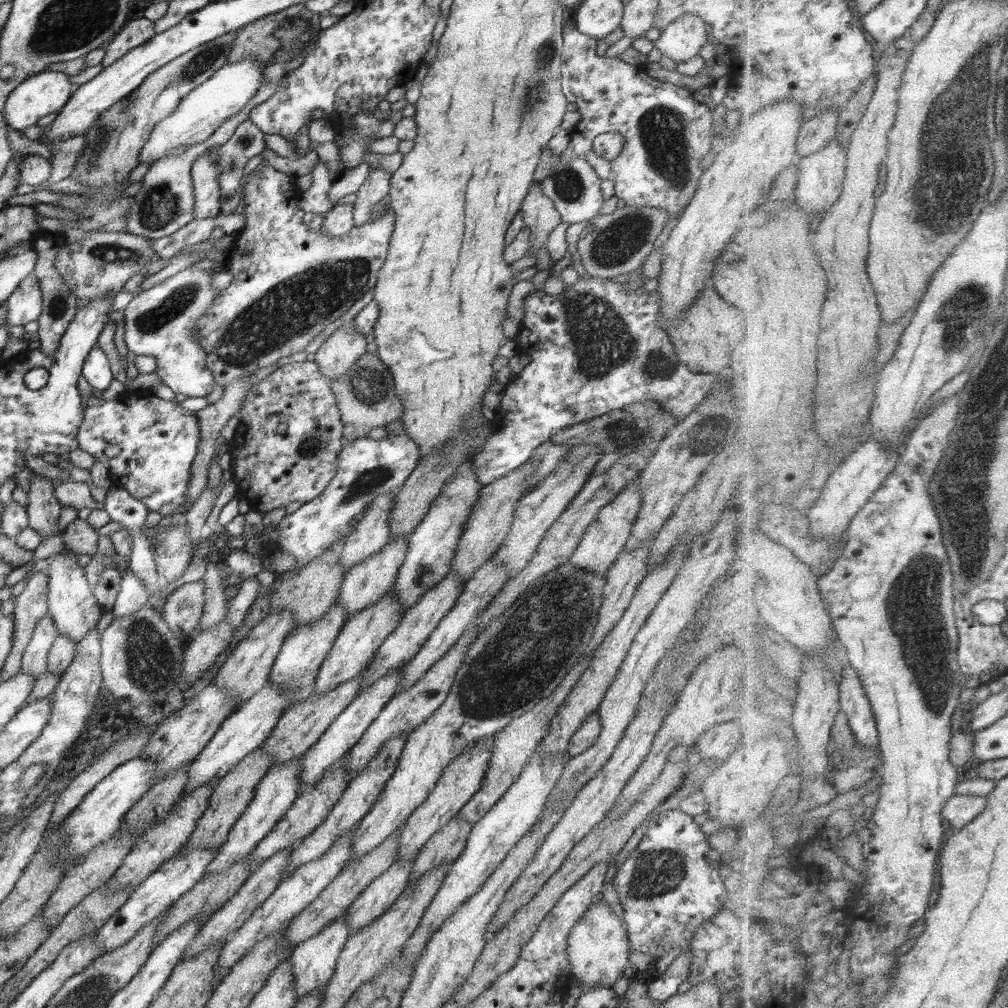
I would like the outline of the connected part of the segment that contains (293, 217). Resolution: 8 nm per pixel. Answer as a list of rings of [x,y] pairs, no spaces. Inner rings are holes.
[[[264,165],[259,169],[255,169],[255,171],[250,174],[246,178],[243,186],[244,202],[242,202],[242,204],[244,204],[244,228],[235,235],[232,250],[229,250],[225,257],[222,258],[224,263],[223,268],[229,273],[232,273],[234,280],[232,280],[230,286],[221,290],[216,295],[216,298],[208,307],[208,310],[199,316],[195,324],[196,343],[204,349],[205,363],[211,370],[215,384],[222,386],[222,388],[226,388],[229,384],[236,382],[247,372],[254,372],[259,368],[270,366],[278,360],[282,360],[282,358],[287,358],[295,352],[304,351],[306,347],[310,345],[311,341],[323,332],[326,324],[334,322],[340,318],[343,313],[348,312],[348,309],[355,302],[358,302],[370,288],[376,285],[378,272],[380,272],[380,268],[384,265],[386,255],[389,251],[390,240],[394,230],[394,221],[396,221],[396,214],[394,214],[392,208],[390,208],[386,211],[386,215],[378,217],[376,221],[370,220],[367,224],[355,227],[340,239],[331,239],[330,235],[324,235],[324,233],[320,233],[320,230],[309,230],[309,226],[304,224],[303,217],[305,213],[298,207],[301,191],[297,186],[294,176],[278,171],[271,165]]]

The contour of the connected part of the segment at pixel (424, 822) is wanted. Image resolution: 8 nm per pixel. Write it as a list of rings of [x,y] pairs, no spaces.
[[[492,737],[480,738],[472,744],[472,747],[460,752],[460,756],[443,770],[441,778],[430,791],[430,795],[406,820],[406,826],[397,838],[397,859],[409,860],[409,858],[415,858],[425,842],[428,842],[437,831],[444,829],[444,826],[452,821],[452,818],[472,798],[472,795],[477,793],[484,778],[485,770],[490,764],[493,748]]]

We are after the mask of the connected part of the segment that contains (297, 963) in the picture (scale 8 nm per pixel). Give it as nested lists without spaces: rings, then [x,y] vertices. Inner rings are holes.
[[[345,914],[335,918],[332,924],[329,924],[324,930],[321,930],[316,936],[308,938],[304,942],[297,944],[288,958],[292,962],[293,989],[295,990],[296,1001],[302,1000],[307,996],[325,988],[334,974],[335,967],[340,957],[341,950],[345,947],[345,942],[350,937],[348,925],[345,921]]]

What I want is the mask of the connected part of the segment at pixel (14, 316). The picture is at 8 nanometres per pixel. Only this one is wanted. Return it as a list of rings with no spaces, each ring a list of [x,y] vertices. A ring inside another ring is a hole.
[[[34,272],[20,282],[17,290],[4,303],[9,326],[24,326],[37,320],[41,313],[41,292]]]

